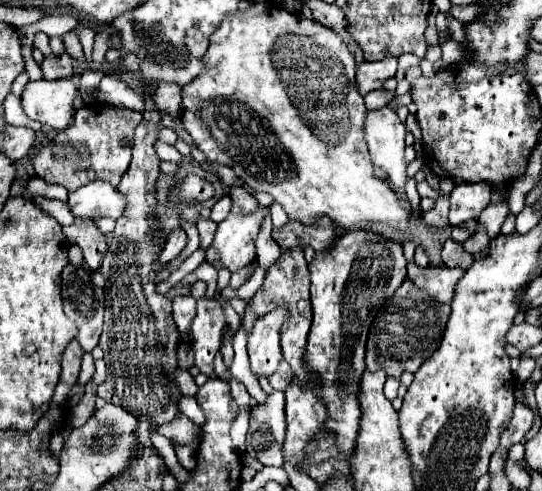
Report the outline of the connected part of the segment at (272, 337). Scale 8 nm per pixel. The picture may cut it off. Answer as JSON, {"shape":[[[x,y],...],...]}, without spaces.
{"shape":[[[283,309],[271,311],[267,317],[255,321],[247,335],[247,355],[255,377],[271,377],[281,363],[279,325],[283,325],[287,313]]]}

